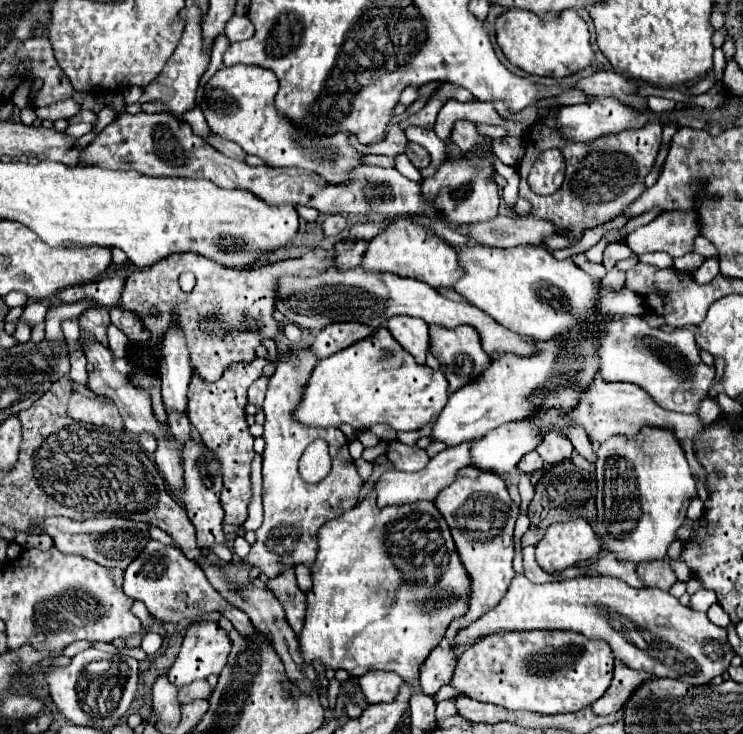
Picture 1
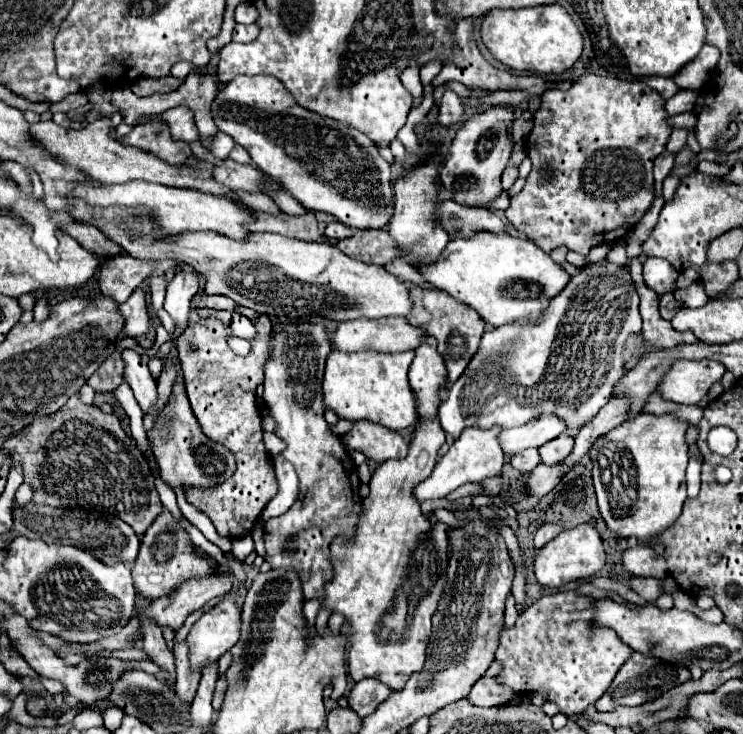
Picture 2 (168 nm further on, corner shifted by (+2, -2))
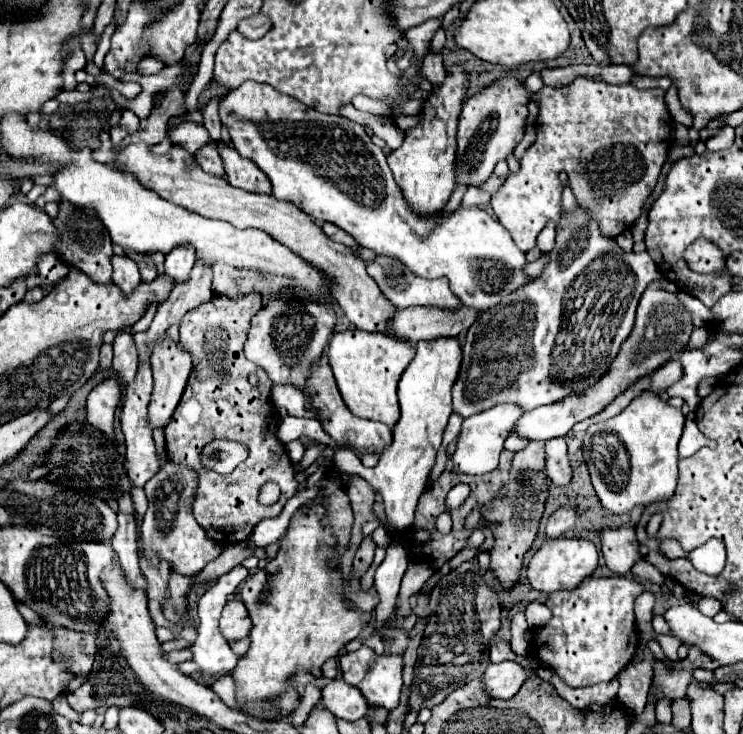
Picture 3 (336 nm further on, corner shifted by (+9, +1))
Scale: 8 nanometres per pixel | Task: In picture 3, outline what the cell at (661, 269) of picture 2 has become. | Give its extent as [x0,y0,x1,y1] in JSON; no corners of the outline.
[453,186,661,418]

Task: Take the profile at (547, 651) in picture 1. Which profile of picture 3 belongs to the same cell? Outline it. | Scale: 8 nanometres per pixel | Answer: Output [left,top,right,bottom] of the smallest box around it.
[529,576,643,688]

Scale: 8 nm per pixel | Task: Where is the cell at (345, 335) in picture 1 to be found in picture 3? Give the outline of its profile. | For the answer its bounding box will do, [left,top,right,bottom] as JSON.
[389,306,477,344]

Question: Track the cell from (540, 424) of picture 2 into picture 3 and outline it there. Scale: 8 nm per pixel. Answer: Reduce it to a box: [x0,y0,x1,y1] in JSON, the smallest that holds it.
[513,284,693,442]

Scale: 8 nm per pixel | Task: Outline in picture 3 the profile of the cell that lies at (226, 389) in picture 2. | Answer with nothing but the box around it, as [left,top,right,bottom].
[165,294,299,546]

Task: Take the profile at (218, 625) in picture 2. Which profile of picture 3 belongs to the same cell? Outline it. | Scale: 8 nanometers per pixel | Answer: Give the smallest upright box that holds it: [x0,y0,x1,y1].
[219,600,251,642]

